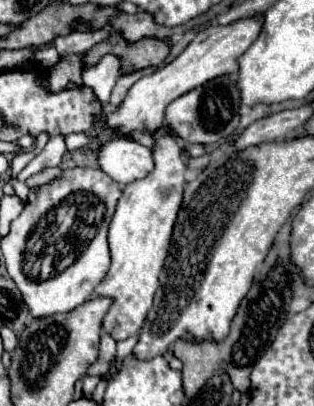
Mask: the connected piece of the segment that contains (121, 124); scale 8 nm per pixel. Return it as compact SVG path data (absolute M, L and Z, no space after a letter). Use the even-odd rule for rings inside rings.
M249 16L235 20L227 26L209 26L193 38L193 42L171 62L163 68L155 70L149 76L143 76L139 82L135 82L127 94L127 98L121 102L117 112L111 112L107 116L109 128L121 128L123 132L131 130L145 130L153 132L163 124L165 108L179 98L181 94L205 84L207 80L213 80L223 74L233 74L239 70L239 56L247 52L247 48L255 42L255 36L259 36L263 26L263 20L259 16Z

